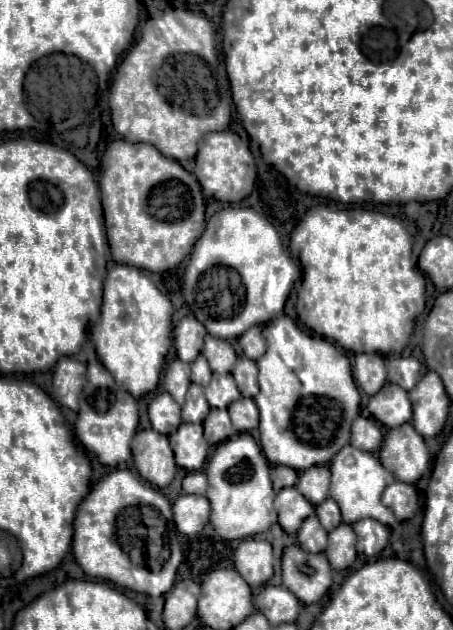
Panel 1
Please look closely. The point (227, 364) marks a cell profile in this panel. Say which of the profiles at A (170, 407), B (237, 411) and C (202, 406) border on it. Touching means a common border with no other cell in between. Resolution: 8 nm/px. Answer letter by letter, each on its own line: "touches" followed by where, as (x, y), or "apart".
A: apart
B: apart
C: apart

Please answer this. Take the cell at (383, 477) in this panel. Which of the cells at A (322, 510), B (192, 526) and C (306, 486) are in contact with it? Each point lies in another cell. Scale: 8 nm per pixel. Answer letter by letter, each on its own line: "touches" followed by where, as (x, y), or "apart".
A: touches (338, 506)
B: apart
C: touches (330, 480)

